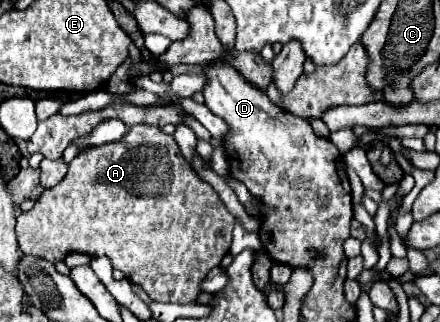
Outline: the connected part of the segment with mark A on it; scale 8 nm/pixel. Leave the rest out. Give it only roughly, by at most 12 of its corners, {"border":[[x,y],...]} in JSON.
{"border":[[172,135],[86,147],[18,215],[24,255],[106,255],[194,303],[234,215]]}

